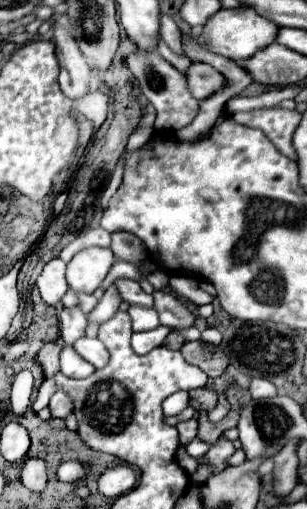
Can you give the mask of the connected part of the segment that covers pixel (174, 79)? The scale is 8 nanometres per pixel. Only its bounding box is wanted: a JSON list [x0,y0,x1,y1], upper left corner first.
[126,50,198,132]

